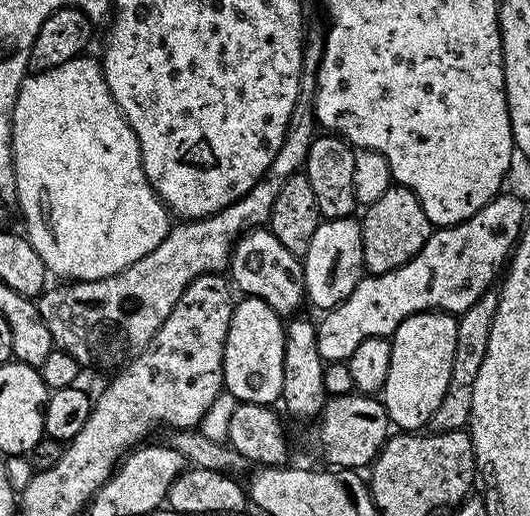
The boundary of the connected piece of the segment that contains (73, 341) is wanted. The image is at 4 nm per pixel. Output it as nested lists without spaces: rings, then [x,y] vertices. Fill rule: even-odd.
[[[325,32],[308,33],[301,49],[301,81],[299,82],[299,94],[295,106],[291,110],[291,118],[287,122],[287,130],[283,138],[283,146],[279,146],[279,154],[275,154],[275,162],[255,182],[255,186],[244,198],[236,200],[231,206],[219,210],[213,216],[204,216],[202,220],[185,220],[184,222],[174,223],[170,227],[169,233],[139,262],[127,266],[119,274],[99,278],[98,280],[79,280],[76,282],[62,283],[62,288],[50,287],[41,293],[37,300],[39,314],[43,314],[43,322],[51,330],[51,338],[54,345],[60,351],[71,354],[78,364],[88,366],[94,364],[97,368],[113,368],[120,370],[125,365],[145,351],[145,347],[155,338],[159,326],[167,322],[171,310],[183,298],[187,286],[195,282],[195,278],[206,274],[221,274],[230,267],[233,258],[233,246],[237,243],[238,236],[244,236],[246,232],[254,228],[266,227],[271,218],[271,206],[275,206],[275,198],[279,198],[279,190],[283,190],[283,184],[287,178],[298,175],[306,167],[309,159],[309,148],[313,144],[319,132],[317,115],[313,109],[313,99],[317,93],[317,71],[323,58],[325,49]]]

